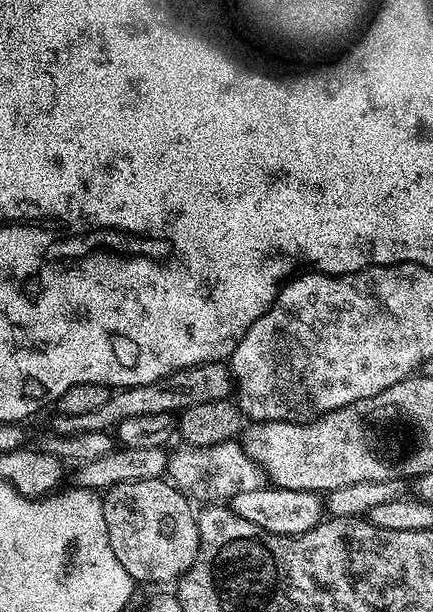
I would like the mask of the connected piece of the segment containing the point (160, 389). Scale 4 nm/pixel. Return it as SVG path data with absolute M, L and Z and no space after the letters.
M208 361L202 365L192 365L186 369L175 371L163 379L155 379L155 383L143 383L126 389L113 389L109 394L107 403L101 404L97 409L84 415L67 415L62 413L54 416L54 434L63 437L72 437L74 433L90 433L91 431L116 430L123 419L132 419L138 415L176 414L187 407L196 407L198 403L211 403L223 401L231 393L231 375L226 366L220 361Z

